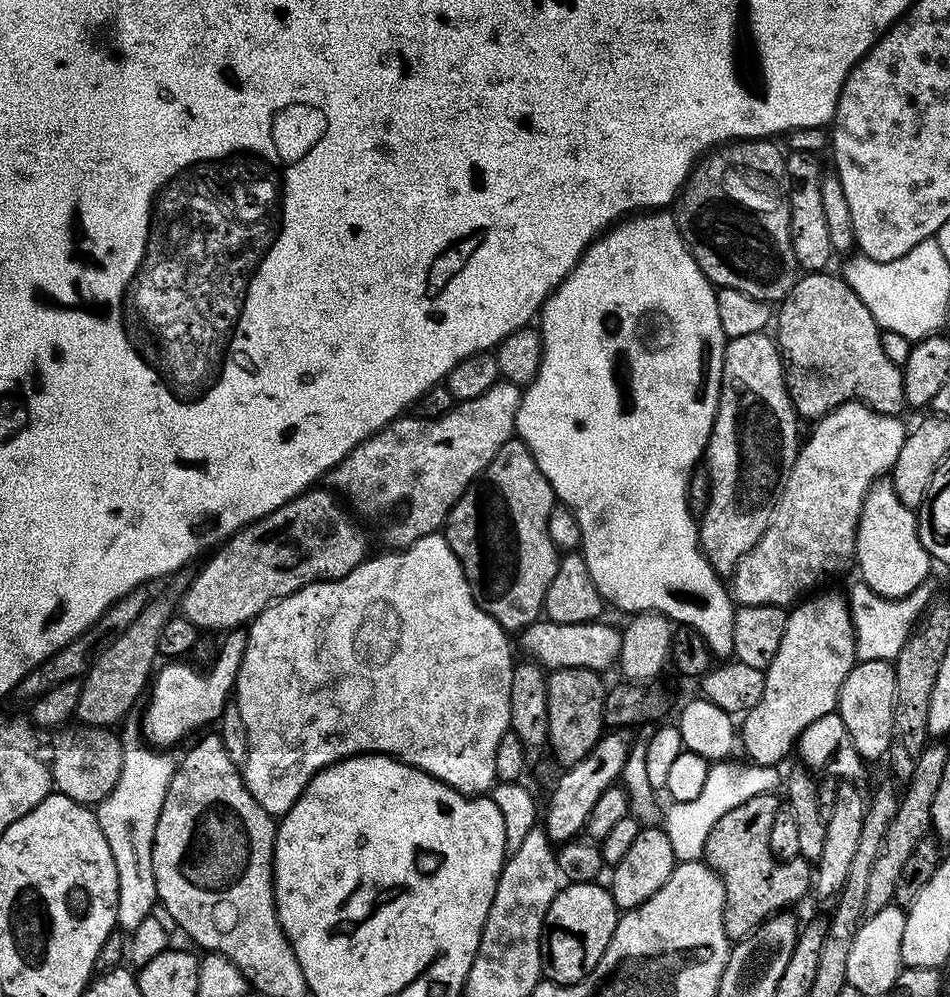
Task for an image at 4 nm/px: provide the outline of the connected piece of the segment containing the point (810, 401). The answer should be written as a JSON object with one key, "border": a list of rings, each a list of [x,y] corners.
{"border":[[[825,270],[801,275],[790,294],[779,301],[774,316],[774,339],[784,361],[784,385],[788,387],[792,407],[796,409],[797,417],[804,419],[805,416],[809,422],[815,422],[827,412],[853,402],[867,404],[887,416],[900,416],[906,408],[901,365],[886,358],[886,350],[882,350],[880,341],[882,329],[866,308],[866,303],[858,298],[843,275],[831,276],[830,273]]]}

